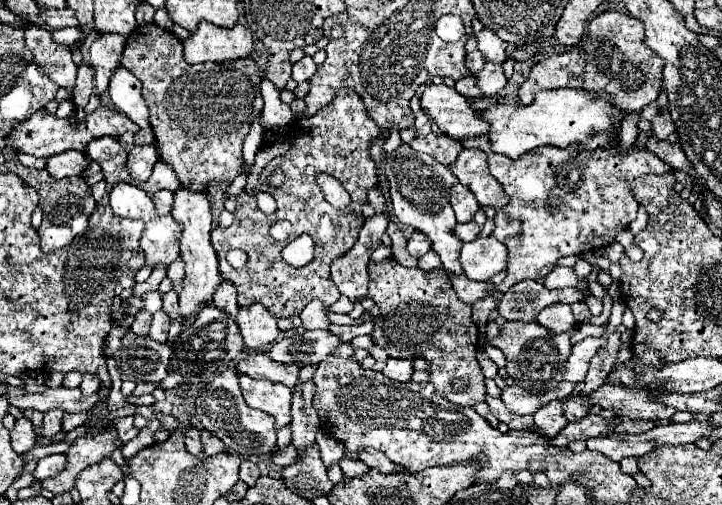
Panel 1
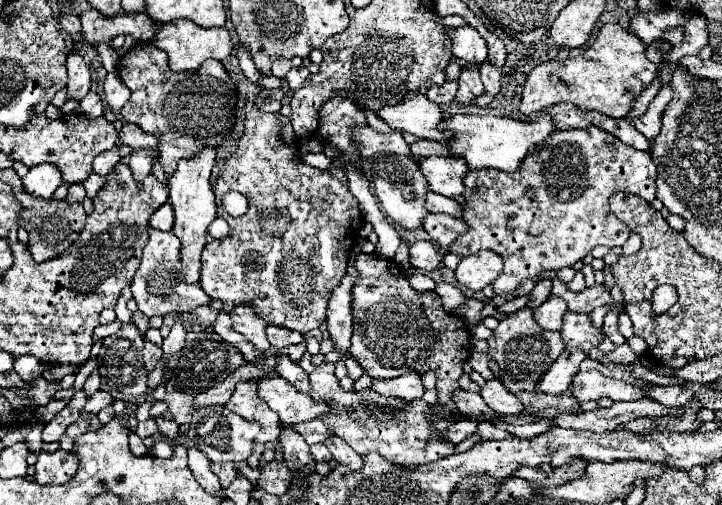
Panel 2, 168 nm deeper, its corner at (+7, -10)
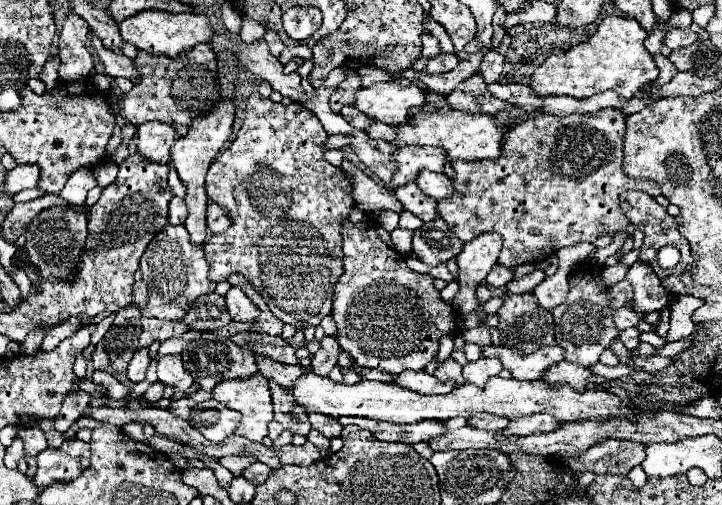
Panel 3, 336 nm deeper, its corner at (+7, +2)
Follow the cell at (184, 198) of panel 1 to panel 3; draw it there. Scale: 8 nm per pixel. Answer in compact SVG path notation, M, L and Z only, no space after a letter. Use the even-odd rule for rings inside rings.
M224 100L218 104L218 108L200 118L200 120L194 120L192 122L192 128L188 130L186 136L178 138L174 142L174 146L170 148L170 156L172 156L172 164L182 180L182 184L186 186L186 196L184 196L184 202L186 202L186 208L188 208L188 216L186 216L186 230L192 238L192 244L196 246L202 246L204 240L206 240L206 208L208 208L208 194L204 190L204 178L206 178L206 172L212 164L212 160L216 158L216 154L222 150L224 142L228 140L230 136L230 128L232 128L232 122L234 122L234 104L232 100Z

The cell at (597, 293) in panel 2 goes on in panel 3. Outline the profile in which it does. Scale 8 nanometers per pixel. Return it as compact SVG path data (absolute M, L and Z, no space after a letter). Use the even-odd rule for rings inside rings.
M614 264L614 266L608 266L608 268L602 268L602 284L604 284L606 288L614 286L616 282L624 280L626 270L628 270L628 268L622 266L622 264Z

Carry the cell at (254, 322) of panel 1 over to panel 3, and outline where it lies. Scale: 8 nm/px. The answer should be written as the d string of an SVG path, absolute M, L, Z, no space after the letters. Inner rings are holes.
M232 286L230 292L226 294L226 310L234 322L246 324L254 324L260 314L256 304L252 304L252 300L238 286Z

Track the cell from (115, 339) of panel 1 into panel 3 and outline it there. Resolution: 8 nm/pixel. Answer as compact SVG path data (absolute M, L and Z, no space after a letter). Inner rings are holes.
M74 390L66 396L66 400L62 402L62 408L60 408L60 414L54 418L54 428L58 432L66 432L82 414L84 414L84 408L90 404L92 396L84 390Z

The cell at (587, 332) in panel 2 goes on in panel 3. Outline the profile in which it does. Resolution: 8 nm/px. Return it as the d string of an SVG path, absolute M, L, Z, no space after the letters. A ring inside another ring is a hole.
M582 264L568 276L570 292L566 302L552 310L556 324L556 344L566 350L566 360L582 366L592 366L600 360L600 354L618 336L612 322L612 308L608 306L606 288L600 282L600 268L594 264Z

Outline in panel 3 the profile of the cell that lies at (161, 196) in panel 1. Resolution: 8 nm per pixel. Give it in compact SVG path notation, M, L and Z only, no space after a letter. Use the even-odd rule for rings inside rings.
M174 196L168 204L168 222L170 224L184 224L184 218L186 218L186 206L184 206L184 200Z

